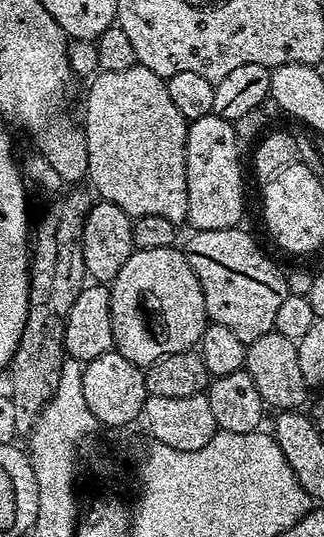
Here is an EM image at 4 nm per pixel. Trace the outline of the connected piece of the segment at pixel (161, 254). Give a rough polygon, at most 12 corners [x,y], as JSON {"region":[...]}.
{"region":[[177,248],[135,249],[110,285],[114,349],[143,367],[208,324]]}

